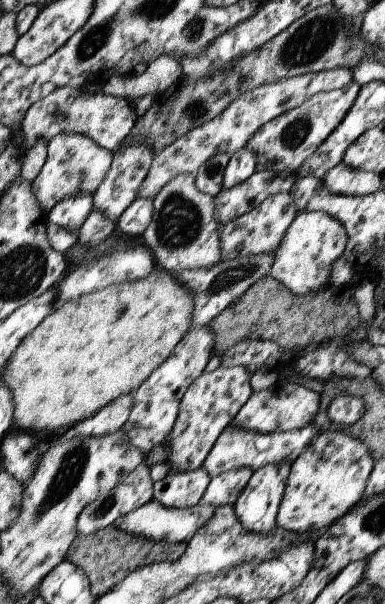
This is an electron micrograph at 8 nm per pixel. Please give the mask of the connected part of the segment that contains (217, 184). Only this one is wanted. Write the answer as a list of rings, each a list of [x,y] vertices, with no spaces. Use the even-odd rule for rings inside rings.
[[[217,152],[205,164],[201,164],[201,168],[195,174],[197,190],[203,194],[209,194],[209,196],[217,196],[223,189],[223,176],[229,160],[229,154]]]

